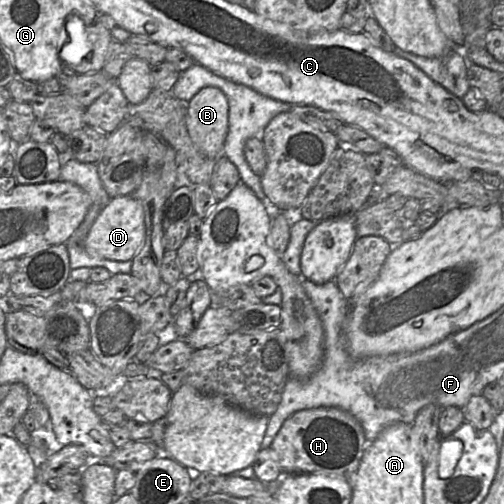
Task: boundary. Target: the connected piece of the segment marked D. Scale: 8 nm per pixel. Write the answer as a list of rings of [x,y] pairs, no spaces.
[[[133,195],[110,199],[98,215],[84,241],[86,252],[95,257],[125,262],[132,260],[145,241],[144,210]]]

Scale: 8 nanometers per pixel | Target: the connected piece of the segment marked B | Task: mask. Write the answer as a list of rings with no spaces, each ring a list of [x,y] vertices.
[[[217,87],[200,89],[186,104],[186,126],[194,145],[206,156],[217,159],[222,154],[228,133],[228,100]]]

